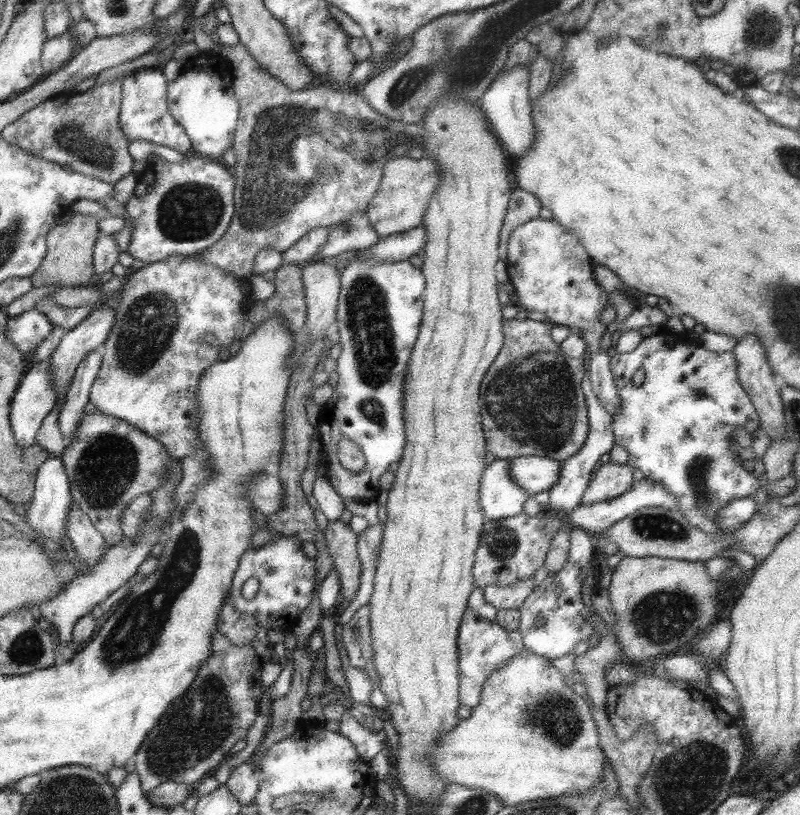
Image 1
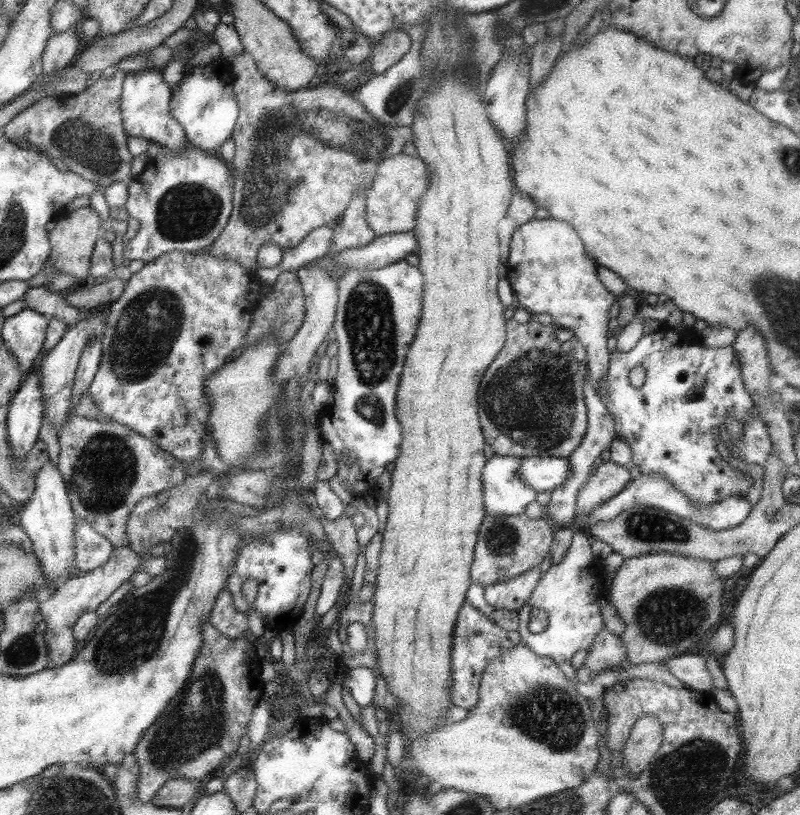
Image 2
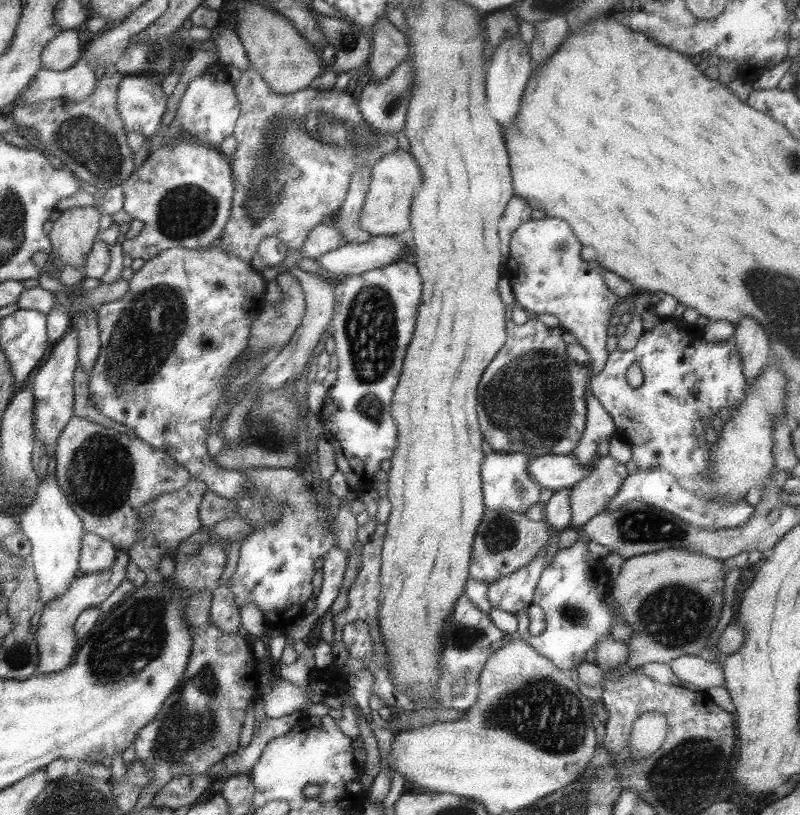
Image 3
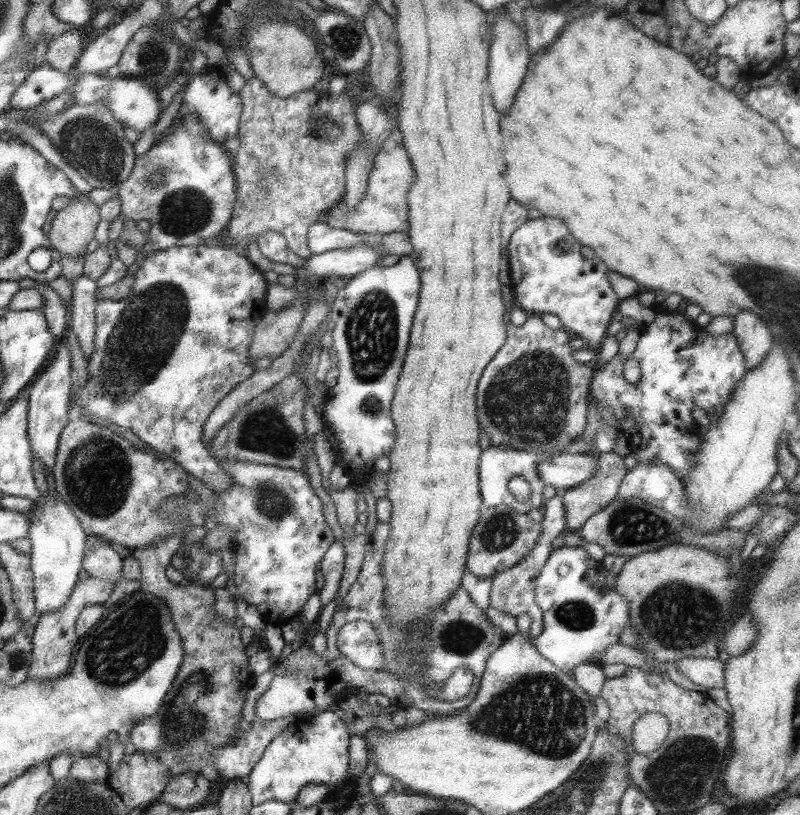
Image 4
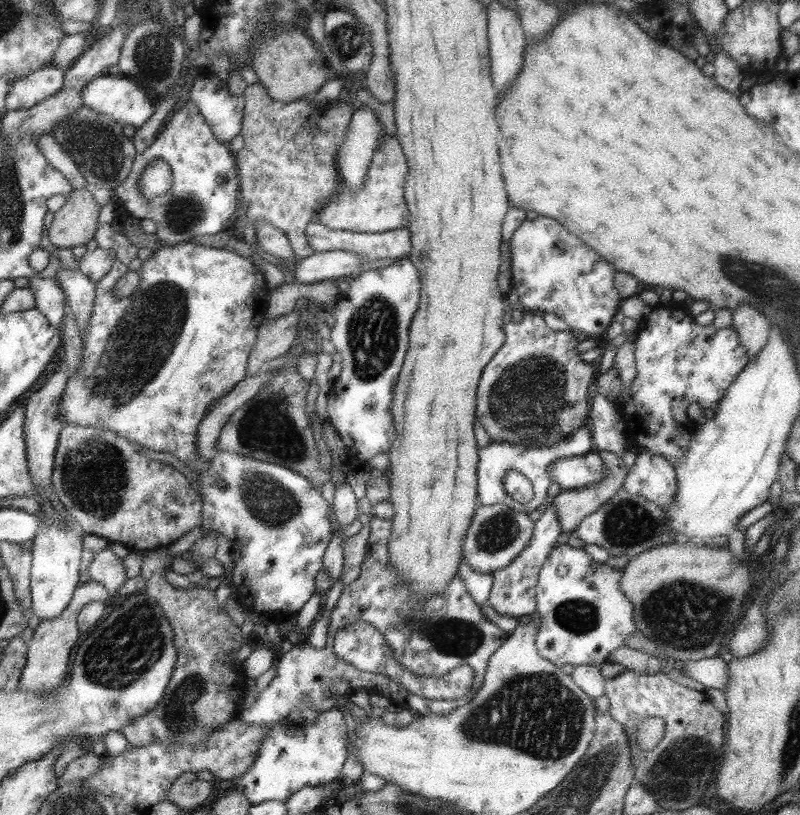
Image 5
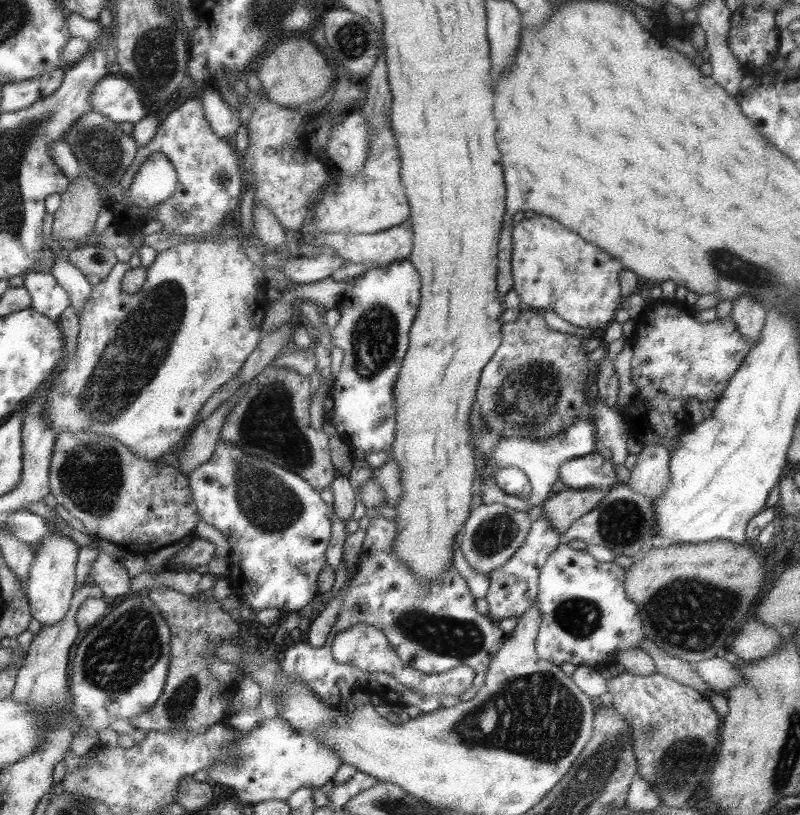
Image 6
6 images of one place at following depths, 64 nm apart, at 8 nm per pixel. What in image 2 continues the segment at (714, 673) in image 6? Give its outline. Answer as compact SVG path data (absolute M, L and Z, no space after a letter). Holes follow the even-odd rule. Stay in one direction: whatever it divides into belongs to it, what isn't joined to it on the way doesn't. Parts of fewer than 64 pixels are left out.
M687 652L687 654L671 658L669 662L663 662L663 664L667 666L669 674L675 680L679 680L687 690L709 692L713 688L713 678L709 676L701 654Z

